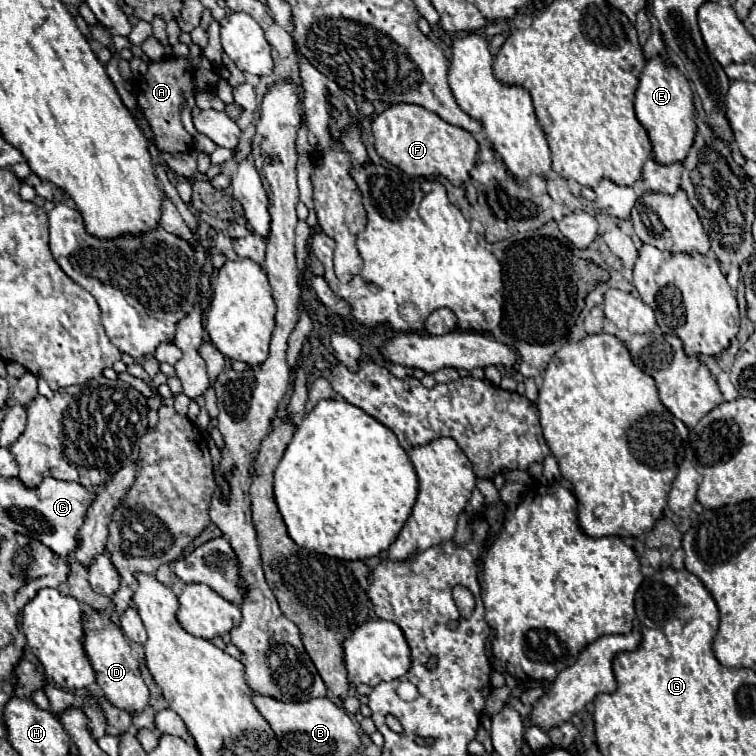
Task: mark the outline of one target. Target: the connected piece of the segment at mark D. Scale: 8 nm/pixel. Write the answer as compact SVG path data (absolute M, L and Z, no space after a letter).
M92 610L84 612L82 618L82 628L84 628L84 652L94 668L96 674L96 684L104 690L104 696L118 708L128 710L128 712L140 712L148 706L148 688L142 682L138 662L132 658L132 648L128 638L122 634L122 630L110 620L110 616L102 610Z

